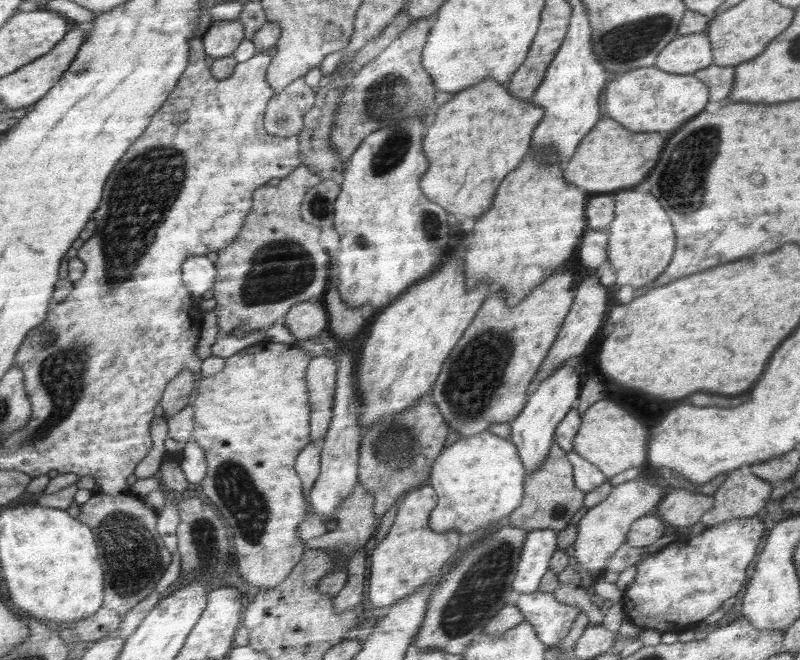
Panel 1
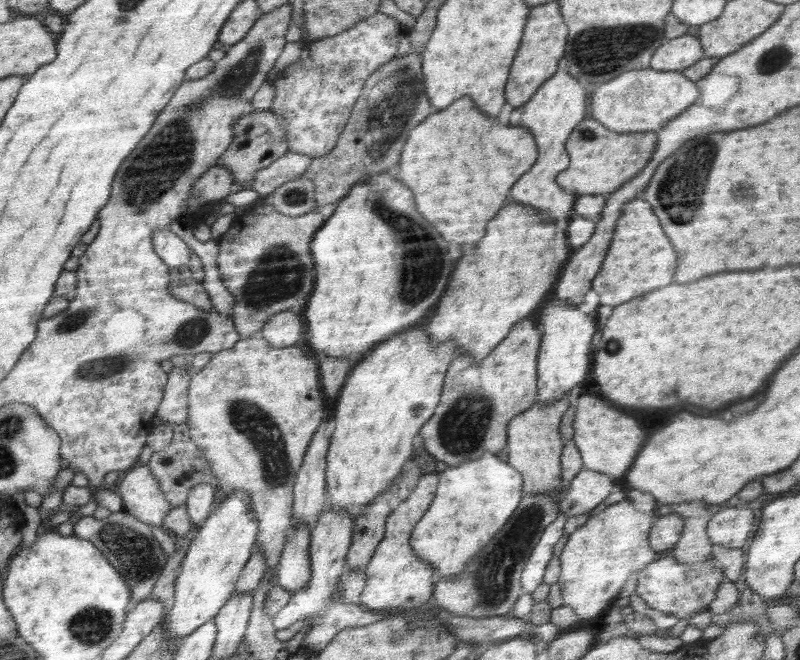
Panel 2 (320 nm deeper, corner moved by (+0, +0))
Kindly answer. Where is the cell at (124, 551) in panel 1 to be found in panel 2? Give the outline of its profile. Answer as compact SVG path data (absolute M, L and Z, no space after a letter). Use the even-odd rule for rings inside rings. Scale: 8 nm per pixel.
M124 510L112 513L104 519L96 519L93 516L82 517L73 526L73 535L89 539L110 565L116 568L118 574L124 577L131 590L131 607L150 596L169 562L169 556L156 539L155 529L149 523L134 518L134 515Z

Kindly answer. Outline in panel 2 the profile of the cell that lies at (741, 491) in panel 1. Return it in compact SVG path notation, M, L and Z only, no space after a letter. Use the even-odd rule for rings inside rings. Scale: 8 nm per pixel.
M724 508L708 521L710 542L724 548L742 548L753 531L754 512L750 508Z

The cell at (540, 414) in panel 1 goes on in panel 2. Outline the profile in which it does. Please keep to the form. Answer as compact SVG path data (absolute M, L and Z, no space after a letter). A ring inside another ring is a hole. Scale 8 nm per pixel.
M558 297L542 308L537 323L543 327L537 360L537 400L542 404L550 404L569 393L586 378L593 349L592 335L600 324L595 316L587 315Z

